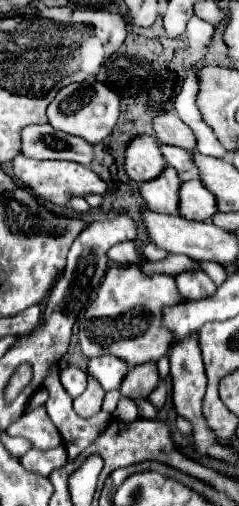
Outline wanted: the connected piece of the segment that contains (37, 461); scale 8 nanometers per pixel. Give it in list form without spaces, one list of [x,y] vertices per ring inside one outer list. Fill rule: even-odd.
[[[58,446],[48,452],[32,448],[20,458],[20,462],[24,464],[24,468],[28,472],[36,472],[40,476],[50,476],[54,470],[58,470],[66,464],[66,448]]]

